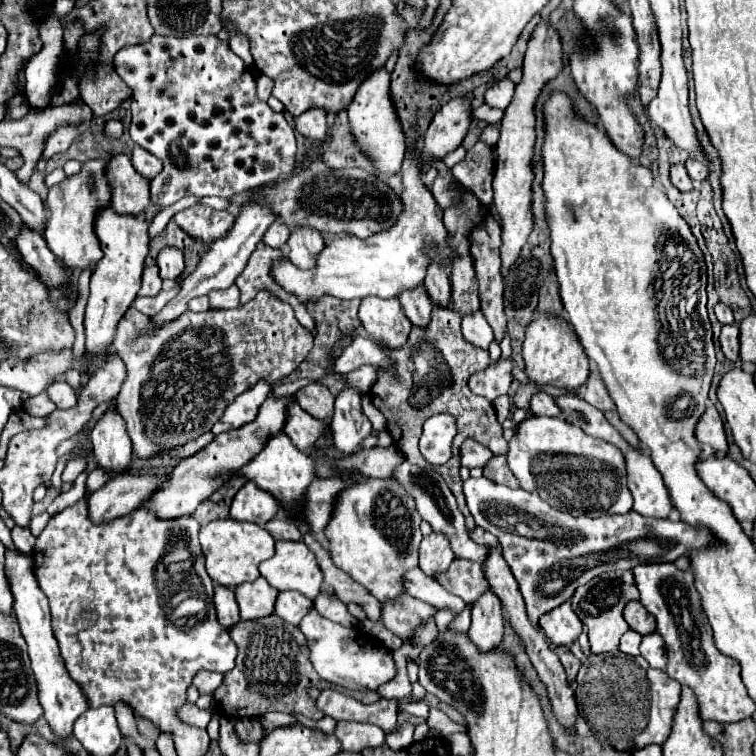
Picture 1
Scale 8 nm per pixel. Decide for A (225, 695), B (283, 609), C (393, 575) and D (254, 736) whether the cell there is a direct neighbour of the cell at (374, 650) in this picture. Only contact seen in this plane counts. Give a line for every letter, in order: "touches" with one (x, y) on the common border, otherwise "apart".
A: touches (309, 658)
B: touches (304, 616)
C: apart
D: apart

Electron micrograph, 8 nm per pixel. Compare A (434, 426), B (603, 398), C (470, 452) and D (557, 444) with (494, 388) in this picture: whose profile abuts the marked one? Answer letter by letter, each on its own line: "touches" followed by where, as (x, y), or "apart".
A: apart
B: apart
C: apart
D: apart

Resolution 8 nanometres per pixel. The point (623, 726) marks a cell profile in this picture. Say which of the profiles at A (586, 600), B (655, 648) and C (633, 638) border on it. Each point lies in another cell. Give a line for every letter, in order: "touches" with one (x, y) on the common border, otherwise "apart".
A: touches (604, 652)
B: touches (649, 664)
C: touches (628, 653)

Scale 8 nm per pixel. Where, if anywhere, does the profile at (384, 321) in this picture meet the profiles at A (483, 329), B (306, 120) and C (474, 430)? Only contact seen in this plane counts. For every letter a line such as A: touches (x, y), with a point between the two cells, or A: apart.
A: apart
B: apart
C: touches (398, 346)

